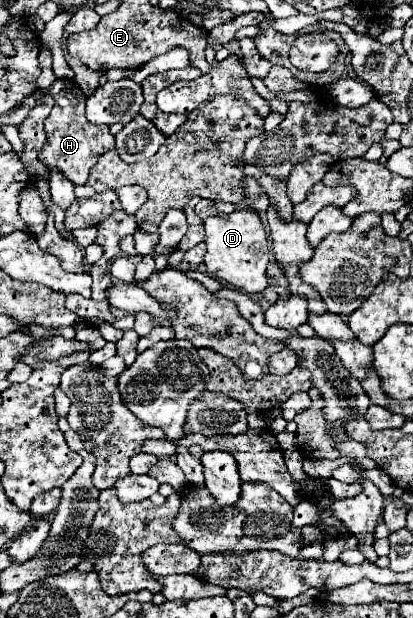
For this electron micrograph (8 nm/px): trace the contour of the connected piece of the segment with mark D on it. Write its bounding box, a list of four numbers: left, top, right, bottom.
[204,208,270,292]

